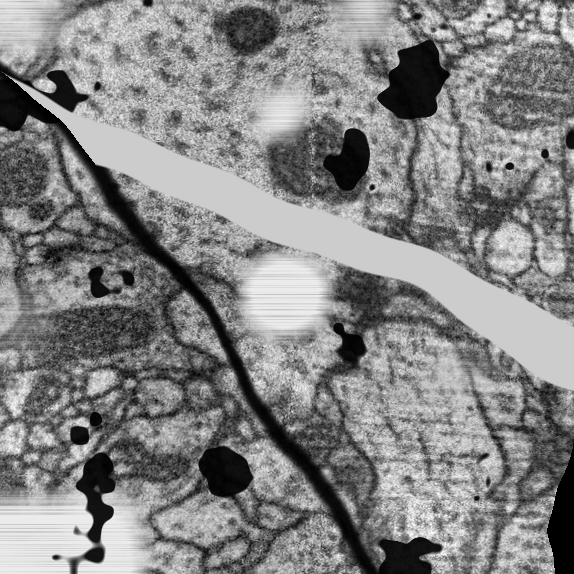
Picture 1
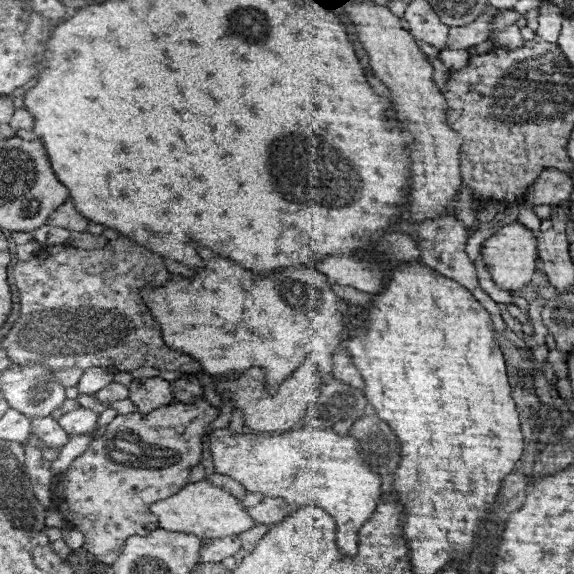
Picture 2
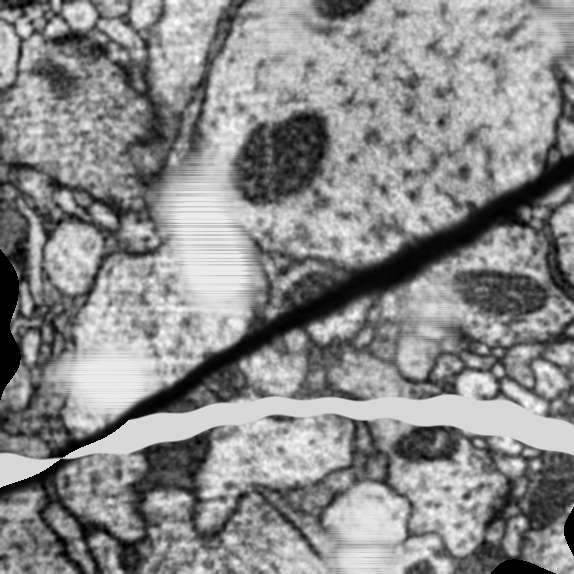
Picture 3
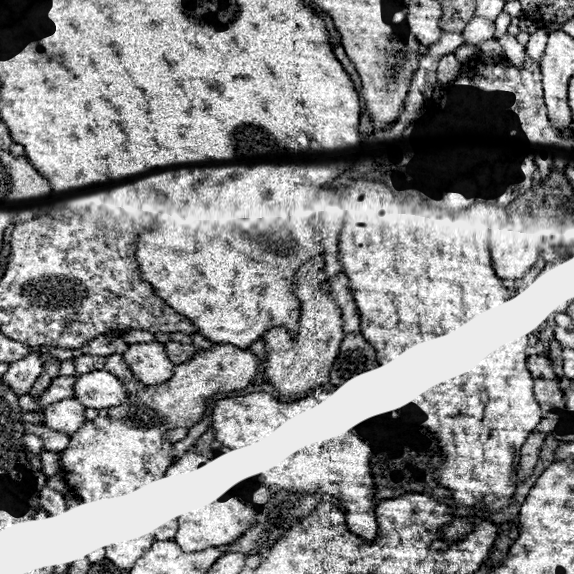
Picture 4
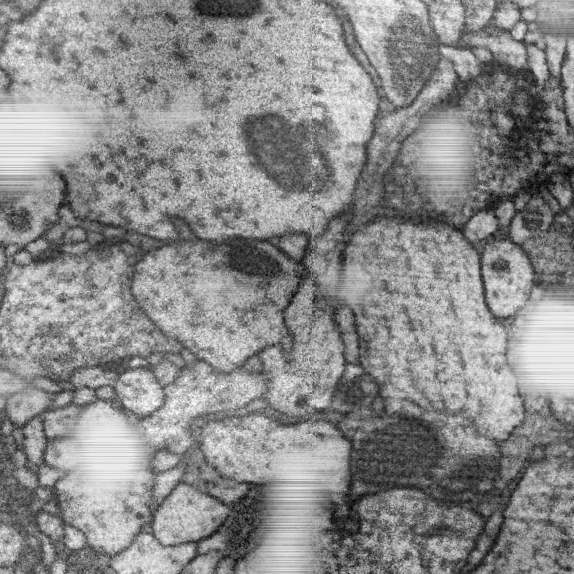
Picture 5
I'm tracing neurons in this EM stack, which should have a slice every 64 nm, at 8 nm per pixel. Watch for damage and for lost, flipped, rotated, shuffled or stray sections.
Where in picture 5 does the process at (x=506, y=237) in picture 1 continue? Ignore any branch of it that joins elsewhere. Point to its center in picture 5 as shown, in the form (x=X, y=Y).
(x=508, y=275)

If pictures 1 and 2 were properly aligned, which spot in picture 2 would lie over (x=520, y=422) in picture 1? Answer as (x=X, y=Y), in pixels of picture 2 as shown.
(x=541, y=392)

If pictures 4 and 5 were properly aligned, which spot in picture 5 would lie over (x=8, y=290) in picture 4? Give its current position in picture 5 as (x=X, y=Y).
(x=5, y=331)

